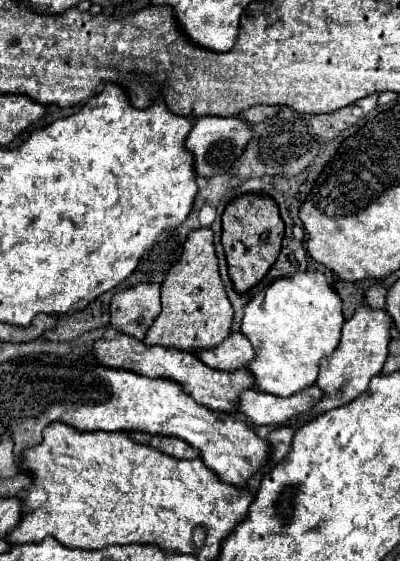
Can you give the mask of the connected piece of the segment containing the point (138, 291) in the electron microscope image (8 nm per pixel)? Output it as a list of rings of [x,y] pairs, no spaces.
[[[138,284],[128,290],[116,292],[110,302],[110,326],[114,326],[118,332],[136,338],[142,342],[146,338],[146,330],[154,324],[154,320],[160,314],[160,286],[158,284]]]

